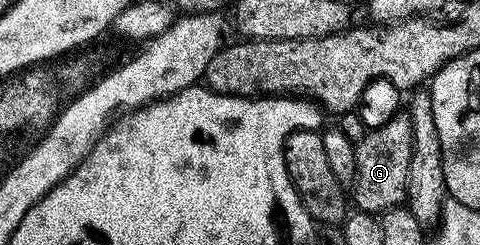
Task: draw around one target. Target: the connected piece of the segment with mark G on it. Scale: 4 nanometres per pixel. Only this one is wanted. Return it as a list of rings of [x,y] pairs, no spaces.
[[[401,111],[389,119],[385,127],[368,129],[367,134],[355,146],[355,180],[349,189],[354,208],[358,212],[382,215],[406,202],[409,159],[412,153],[413,127],[406,112]]]

